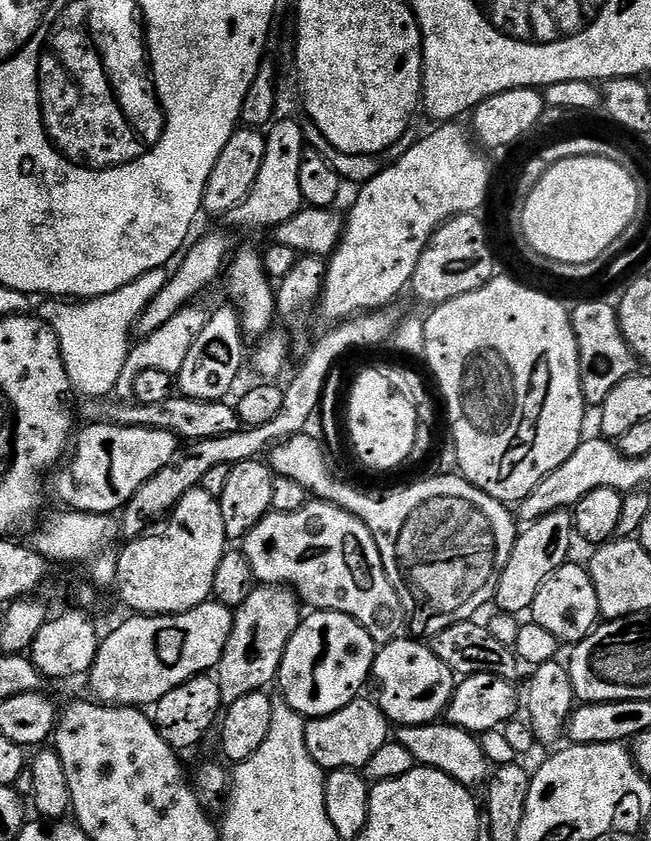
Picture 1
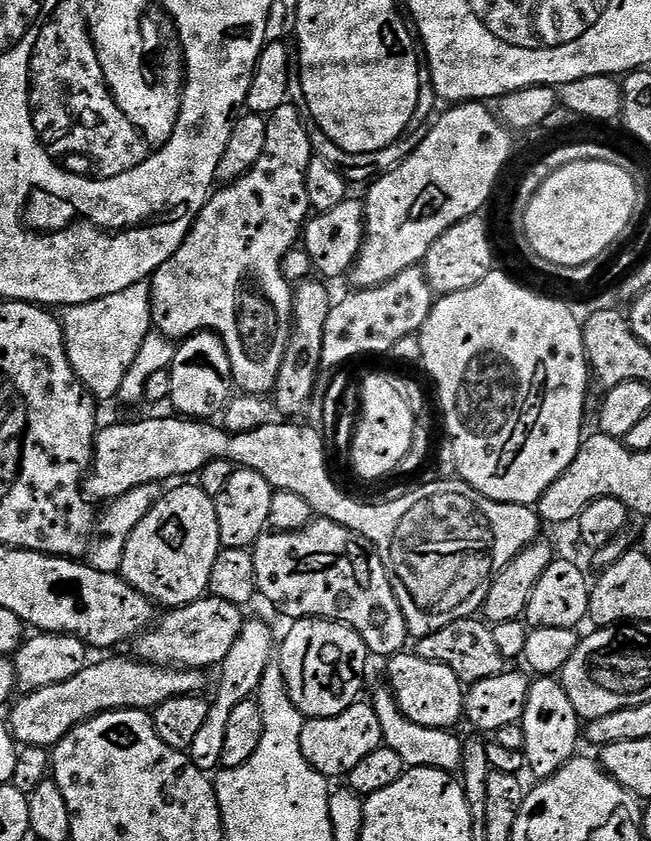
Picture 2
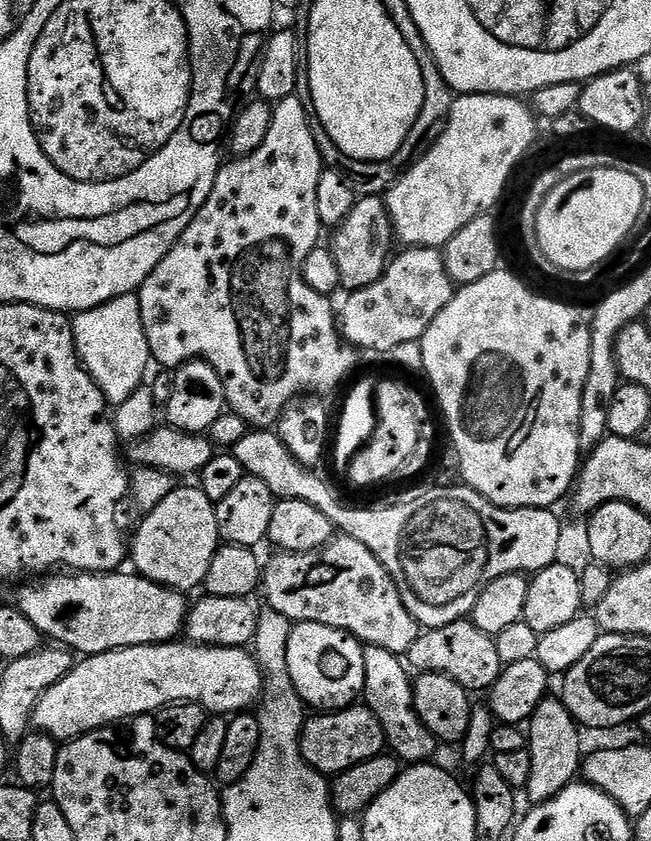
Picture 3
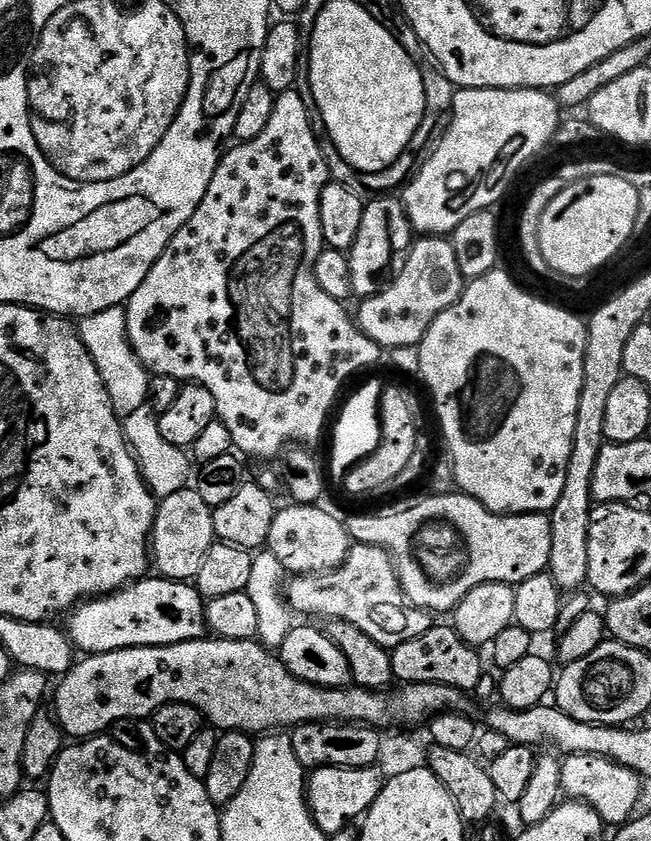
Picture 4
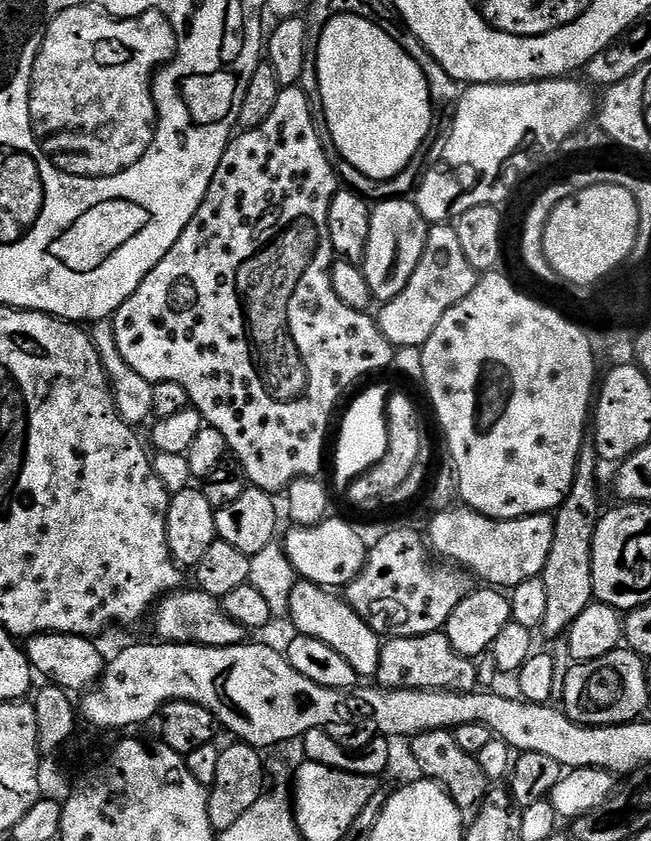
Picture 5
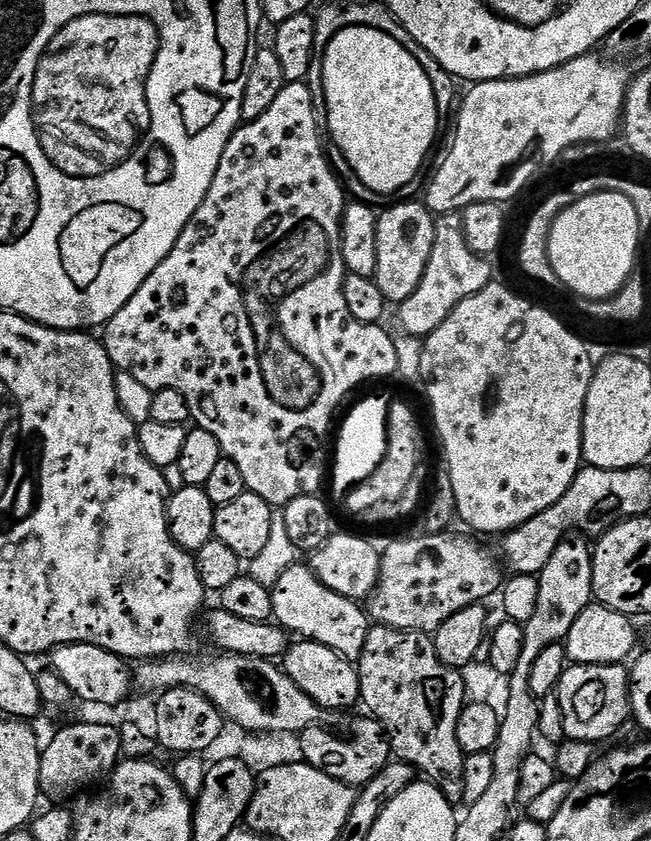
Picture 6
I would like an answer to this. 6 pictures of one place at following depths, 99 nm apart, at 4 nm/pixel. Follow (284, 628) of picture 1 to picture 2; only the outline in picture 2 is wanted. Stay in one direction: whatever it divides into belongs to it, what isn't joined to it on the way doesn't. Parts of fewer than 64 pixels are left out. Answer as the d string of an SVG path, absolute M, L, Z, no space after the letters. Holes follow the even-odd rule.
M245 619L242 630L238 634L238 642L230 646L230 654L226 654L224 663L219 665L220 689L216 692L216 697L211 697L206 723L198 729L198 735L194 742L186 749L188 757L198 766L198 770L209 774L215 773L222 765L222 745L226 743L226 726L228 725L230 714L234 711L234 706L238 702L249 699L255 693L260 679L264 673L264 665L269 663L270 655L274 652L274 640L272 644L272 632L260 620Z

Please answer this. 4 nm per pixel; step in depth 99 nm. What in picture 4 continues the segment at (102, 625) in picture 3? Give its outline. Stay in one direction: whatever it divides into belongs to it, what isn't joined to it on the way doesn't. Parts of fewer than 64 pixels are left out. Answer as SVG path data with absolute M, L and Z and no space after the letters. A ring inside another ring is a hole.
M145 578L109 596L81 603L67 617L67 635L81 653L117 652L120 648L161 648L209 635L205 599L191 583Z

